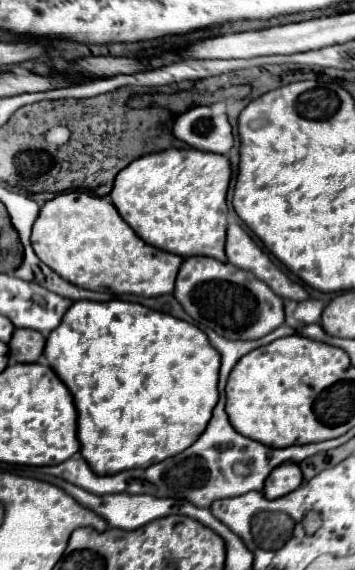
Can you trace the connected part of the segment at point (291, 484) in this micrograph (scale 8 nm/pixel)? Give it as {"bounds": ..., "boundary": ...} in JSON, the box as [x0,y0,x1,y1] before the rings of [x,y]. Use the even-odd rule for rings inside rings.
{"bounds":[263,462,303,500],"boundary":[[[291,462],[281,464],[265,480],[263,496],[267,500],[277,500],[277,498],[297,490],[301,486],[301,480],[303,480],[303,476],[301,476],[301,470],[299,470],[297,464],[291,464]]]}

